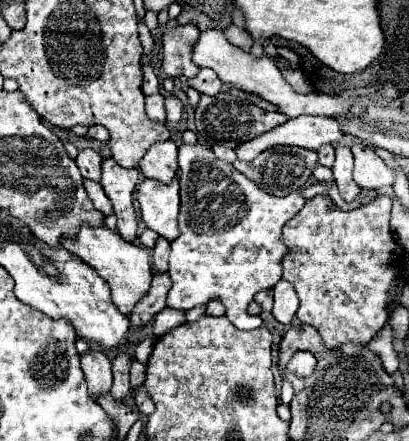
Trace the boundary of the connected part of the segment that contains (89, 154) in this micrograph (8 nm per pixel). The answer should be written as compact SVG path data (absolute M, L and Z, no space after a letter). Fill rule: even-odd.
M84 149L84 151L80 151L78 157L76 157L76 165L78 165L80 173L82 173L86 179L100 181L102 157L100 157L94 149Z

